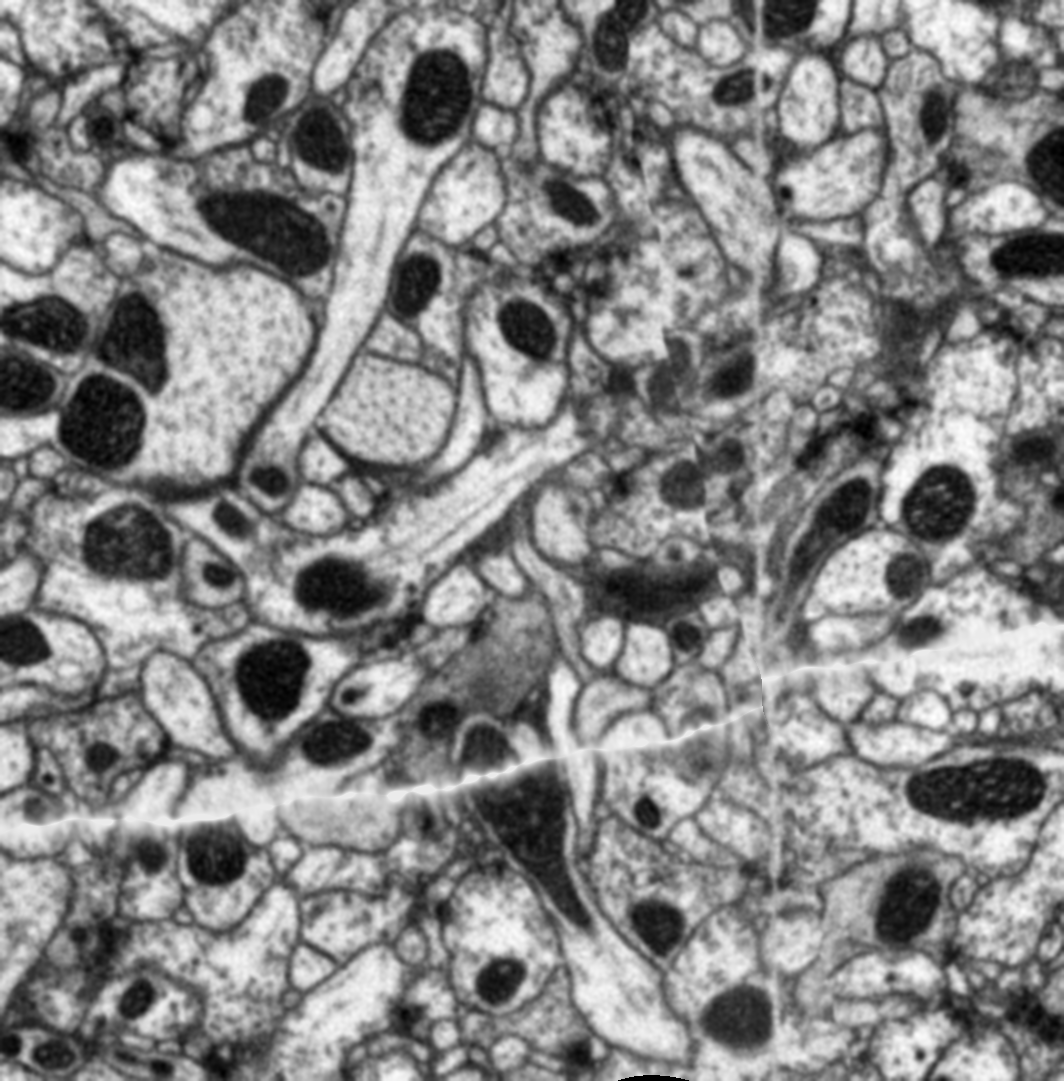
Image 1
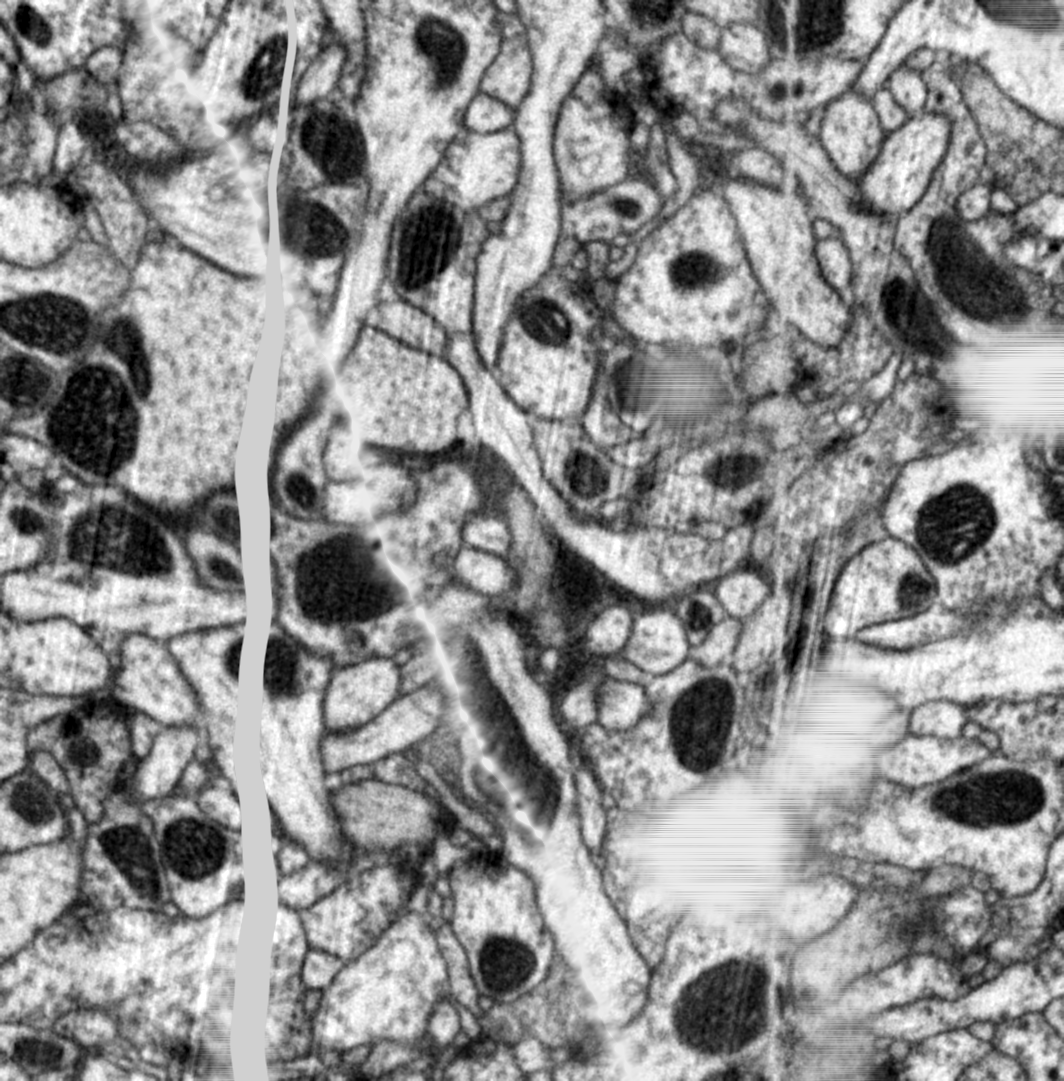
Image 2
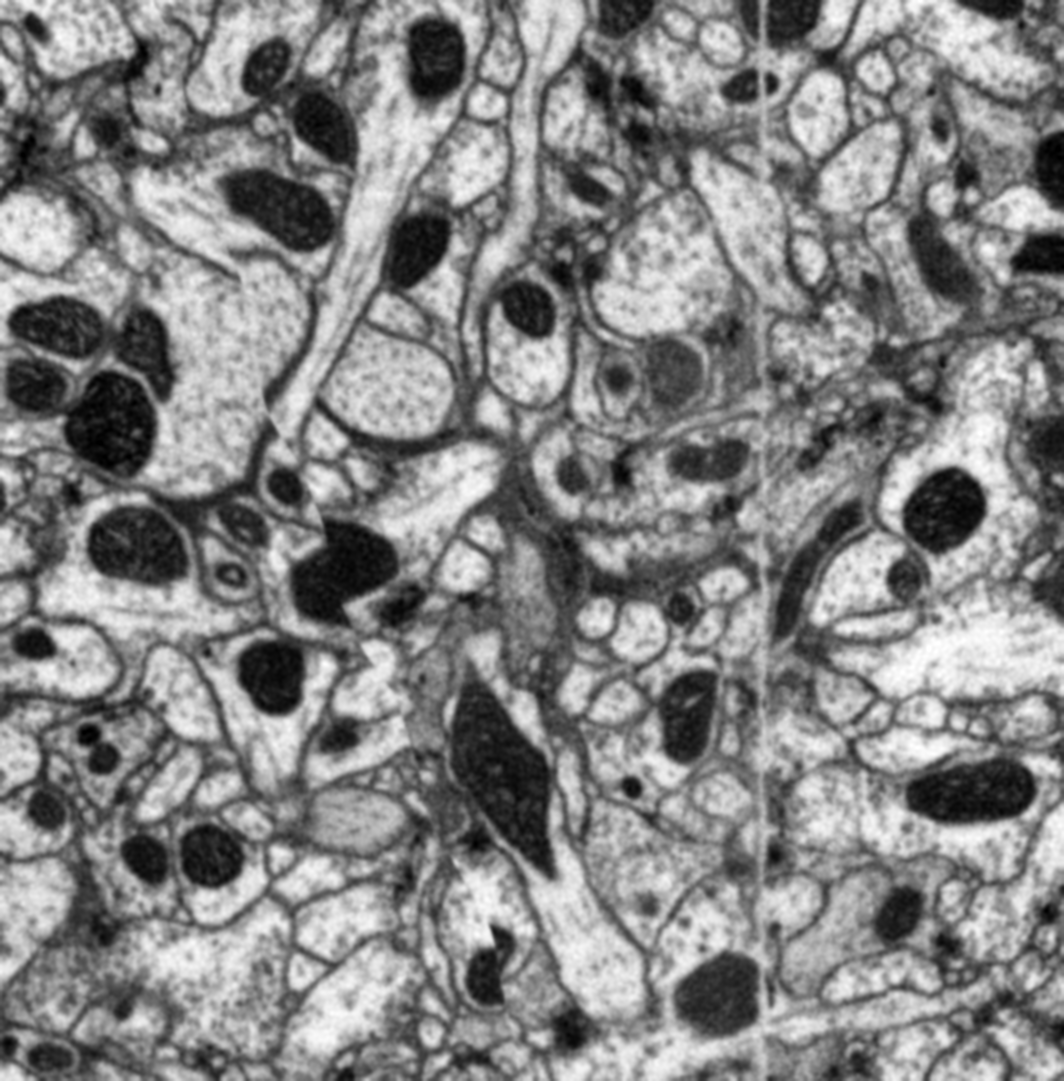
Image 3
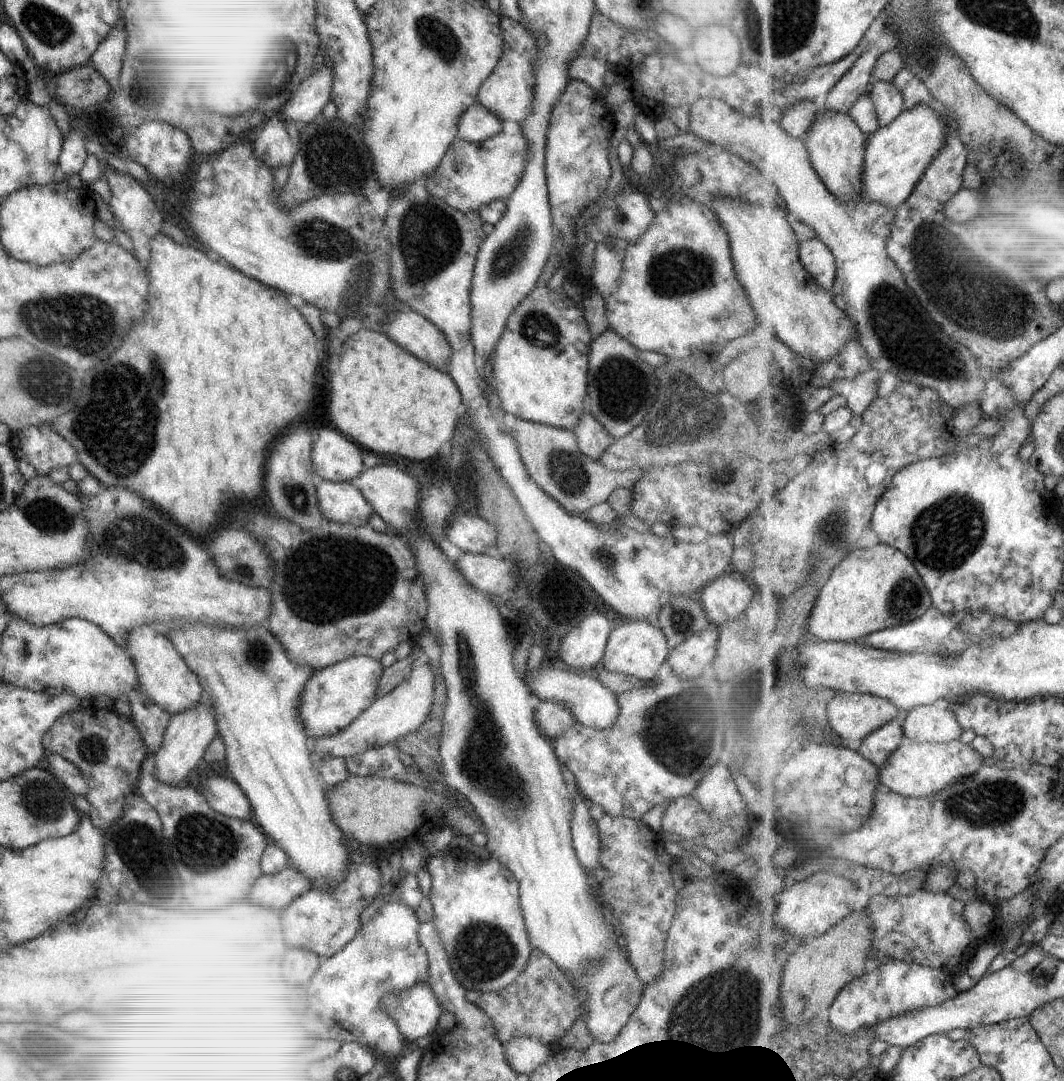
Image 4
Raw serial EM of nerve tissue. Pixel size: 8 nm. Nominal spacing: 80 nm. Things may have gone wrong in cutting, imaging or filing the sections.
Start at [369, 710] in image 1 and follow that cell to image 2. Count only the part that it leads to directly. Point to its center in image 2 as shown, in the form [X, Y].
[357, 693]

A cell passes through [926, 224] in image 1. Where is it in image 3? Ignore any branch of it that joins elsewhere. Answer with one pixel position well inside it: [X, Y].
[944, 198]

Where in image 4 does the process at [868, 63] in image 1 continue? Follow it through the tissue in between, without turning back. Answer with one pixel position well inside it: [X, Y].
[889, 98]

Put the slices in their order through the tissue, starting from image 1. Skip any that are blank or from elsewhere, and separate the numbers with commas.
1, 3, 2, 4

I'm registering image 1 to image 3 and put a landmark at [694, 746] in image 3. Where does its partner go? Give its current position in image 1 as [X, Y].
[707, 770]

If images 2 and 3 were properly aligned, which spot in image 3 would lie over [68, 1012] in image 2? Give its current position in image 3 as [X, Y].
[78, 1019]

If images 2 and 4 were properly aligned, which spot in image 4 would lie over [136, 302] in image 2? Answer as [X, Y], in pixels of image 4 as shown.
[150, 297]

